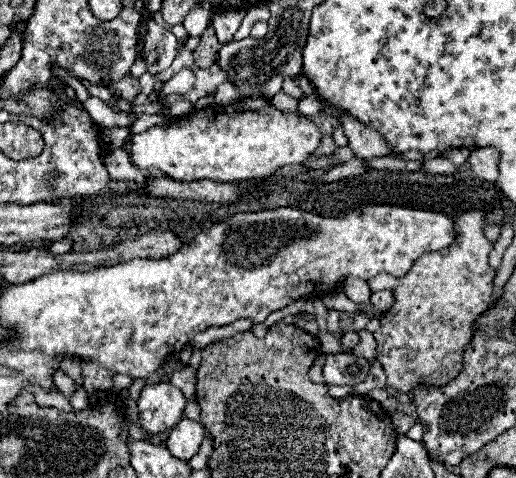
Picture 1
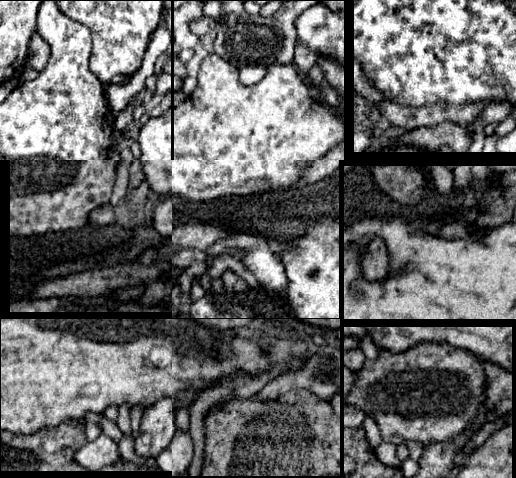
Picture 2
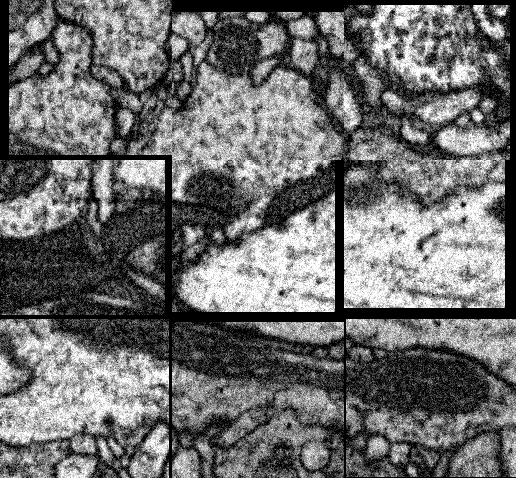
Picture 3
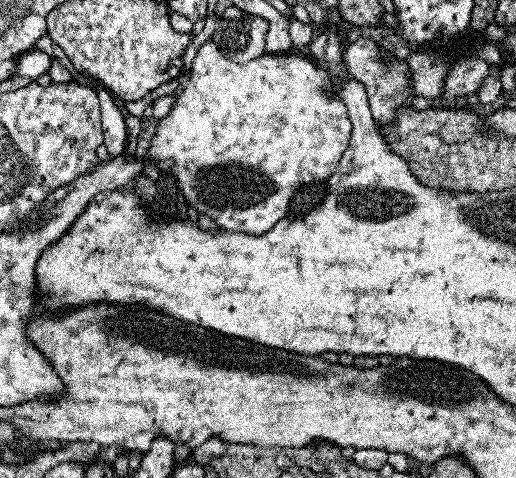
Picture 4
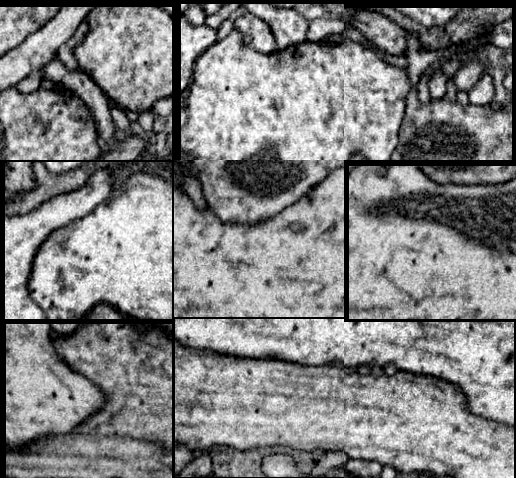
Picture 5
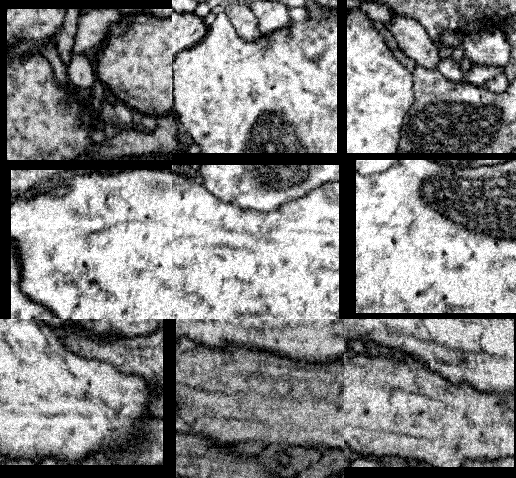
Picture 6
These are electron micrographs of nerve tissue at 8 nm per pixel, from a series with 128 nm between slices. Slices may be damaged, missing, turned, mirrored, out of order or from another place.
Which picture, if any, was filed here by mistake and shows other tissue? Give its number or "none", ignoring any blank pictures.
none

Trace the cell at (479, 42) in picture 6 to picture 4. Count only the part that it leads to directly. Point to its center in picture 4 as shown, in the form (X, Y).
(465, 80)

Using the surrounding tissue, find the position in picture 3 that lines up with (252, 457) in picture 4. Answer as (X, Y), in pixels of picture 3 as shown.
(252, 460)

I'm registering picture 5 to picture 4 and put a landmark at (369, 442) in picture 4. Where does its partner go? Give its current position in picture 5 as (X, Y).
(366, 445)

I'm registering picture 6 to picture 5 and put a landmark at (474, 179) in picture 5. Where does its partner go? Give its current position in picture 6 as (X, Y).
(480, 167)

